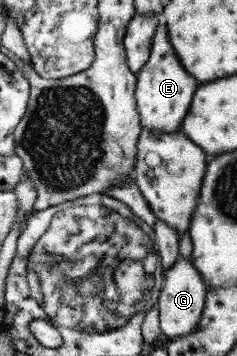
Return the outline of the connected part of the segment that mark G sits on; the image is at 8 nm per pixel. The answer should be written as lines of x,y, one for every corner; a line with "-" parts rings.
181,258
163,276
163,288
158,300
159,326
162,334
165,334
169,340
194,334
199,329
207,305
206,286
202,282
202,276
196,270
195,263

